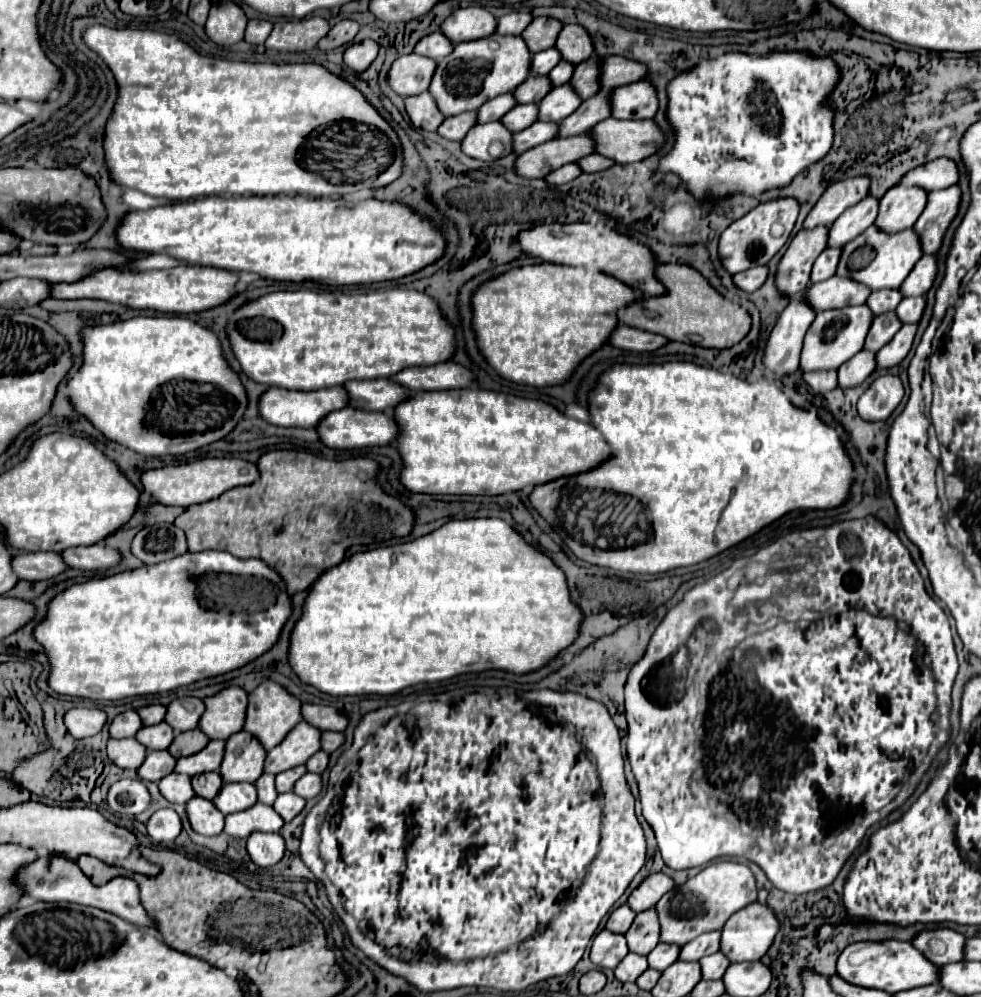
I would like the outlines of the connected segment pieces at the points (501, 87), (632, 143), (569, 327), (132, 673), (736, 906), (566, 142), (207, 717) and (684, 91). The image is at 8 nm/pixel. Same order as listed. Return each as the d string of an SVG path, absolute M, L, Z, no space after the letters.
M492 34L488 38L460 42L454 52L438 60L438 70L434 72L430 92L446 116L458 116L462 112L478 110L490 98L516 90L530 74L532 52L528 50L522 36L502 36Z
M606 118L592 130L598 130L598 154L606 154L614 162L640 162L652 156L666 140L664 130L654 120L616 120Z
M536 264L514 268L512 272L486 282L474 294L474 328L478 334L478 346L490 366L504 378L528 384L536 388L544 386L562 386L582 364L582 360L596 350L600 350L608 338L610 330L614 330L618 322L618 312L622 306L636 302L642 298L638 292L624 282L616 280L598 270L588 268L572 268L560 264Z
M200 552L200 554L184 554L154 566L142 566L138 570L130 570L130 572L120 572L108 578L100 578L100 580L88 580L86 584L76 584L70 586L68 590L64 590L62 594L58 594L48 608L48 616L42 620L40 626L36 626L34 630L34 638L46 648L48 656L50 656L50 664L52 664L52 674L50 674L50 688L56 690L58 694L66 694L66 696L76 696L76 698L90 698L90 700L122 700L122 698L130 698L130 696L148 696L148 694L158 694L158 692L168 692L168 690L176 690L180 686L188 686L194 684L198 680L204 678L214 678L226 672L232 672L236 668L246 666L248 662L256 660L258 656L266 654L280 638L280 632L284 628L284 624L288 622L292 614L292 596L286 590L286 582L282 580L282 576L270 568L266 562L258 560L258 558L250 558L250 560L240 560L228 552Z
M720 856L702 872L698 872L694 878L690 878L686 884L676 886L674 890L662 896L662 900L656 904L662 926L662 936L660 936L662 942L674 942L678 946L684 946L686 942L704 932L722 930L722 926L734 912L752 904L758 898L756 880L752 870L748 868L748 862L744 864L738 860L733 861L733 857L735 856Z
M582 132L570 138L554 138L540 146L522 152L516 160L516 172L526 178L544 178L556 168L578 162L580 158L592 154L596 142L592 132Z
M230 686L204 702L206 712L200 720L200 730L204 730L208 738L226 740L242 730L248 706L248 696L242 688Z
M770 52L768 56L726 54L704 60L688 74L678 74L668 86L668 118L674 126L674 148L660 158L660 172L674 172L698 198L742 192L748 196L782 188L806 166L826 156L834 136L834 116L828 106L830 90L838 80L838 68L830 58L806 58L794 52Z

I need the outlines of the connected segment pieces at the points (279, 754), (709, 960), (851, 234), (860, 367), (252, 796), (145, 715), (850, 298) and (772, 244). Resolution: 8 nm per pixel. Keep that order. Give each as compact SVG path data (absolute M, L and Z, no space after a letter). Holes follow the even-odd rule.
M300 722L284 738L282 744L278 744L274 750L268 752L266 772L280 774L294 766L306 764L308 758L320 750L320 734L322 734L322 730L318 730L316 726L312 726L308 722Z
M716 952L716 954L702 958L700 966L702 966L702 974L704 974L702 980L722 980L726 968L730 966L730 960L722 952Z
M866 196L850 210L844 210L844 214L830 228L828 246L844 246L846 242L860 236L868 226L872 226L878 216L878 204L878 198Z
M860 350L854 358L850 358L850 362L846 362L846 366L838 368L838 384L842 388L854 388L862 384L876 368L876 352Z
M250 782L242 784L224 784L218 798L214 798L216 808L222 814L234 814L240 810L246 810L258 802L256 786Z
M156 704L156 706L144 706L144 708L138 710L138 714L140 714L144 726L154 726L154 724L160 724L164 720L166 706L160 706L160 704Z
M832 276L824 282L818 282L810 288L808 300L816 312L834 310L842 306L856 306L864 304L870 296L870 288L844 276Z
M776 198L770 202L762 202L760 206L750 210L744 218L730 224L720 236L720 256L722 256L724 268L730 274L738 274L742 270L768 264L770 258L786 244L794 224L796 224L798 212L800 212L800 204L796 198ZM776 224L784 226L784 232L780 236L774 234Z

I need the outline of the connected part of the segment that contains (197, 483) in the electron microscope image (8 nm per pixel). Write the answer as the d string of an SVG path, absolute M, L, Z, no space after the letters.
M204 458L180 466L164 466L158 470L148 470L142 474L142 486L146 494L160 500L160 504L182 506L182 508L208 502L212 498L218 498L226 490L248 486L256 480L258 480L256 464L242 458Z

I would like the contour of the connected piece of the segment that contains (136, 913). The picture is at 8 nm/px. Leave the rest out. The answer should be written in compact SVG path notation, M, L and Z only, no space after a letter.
M40 856L36 862L32 862L32 866L26 866L20 870L18 874L18 884L24 886L26 894L36 898L36 900L46 900L46 902L76 902L76 904L84 904L84 906L92 906L92 908L100 908L104 912L116 914L140 928L150 928L156 930L154 926L154 918L142 908L140 904L140 896L138 896L138 884L132 878L124 878L124 876L116 876L110 882L102 884L102 886L94 886L78 868L78 864L74 860L66 860L66 858L50 858L50 856Z

